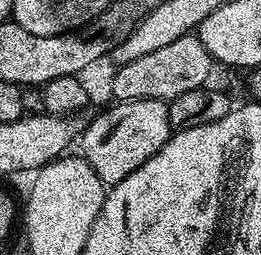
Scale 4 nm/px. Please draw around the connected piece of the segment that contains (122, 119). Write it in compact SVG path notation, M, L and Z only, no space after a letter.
M131 99L112 106L116 107L102 112L97 119L93 118L78 139L82 158L105 185L122 181L130 177L138 165L146 165L146 161L150 161L150 157L154 157L154 153L158 153L174 133L168 116L168 103L163 99Z

